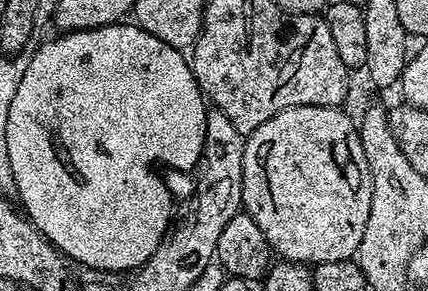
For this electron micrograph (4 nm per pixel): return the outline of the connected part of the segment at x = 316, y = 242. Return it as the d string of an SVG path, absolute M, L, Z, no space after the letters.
M320 105L293 107L273 115L246 138L242 208L265 231L265 239L284 262L316 266L326 261L349 261L361 247L365 223L369 223L373 179L356 122L343 111Z

